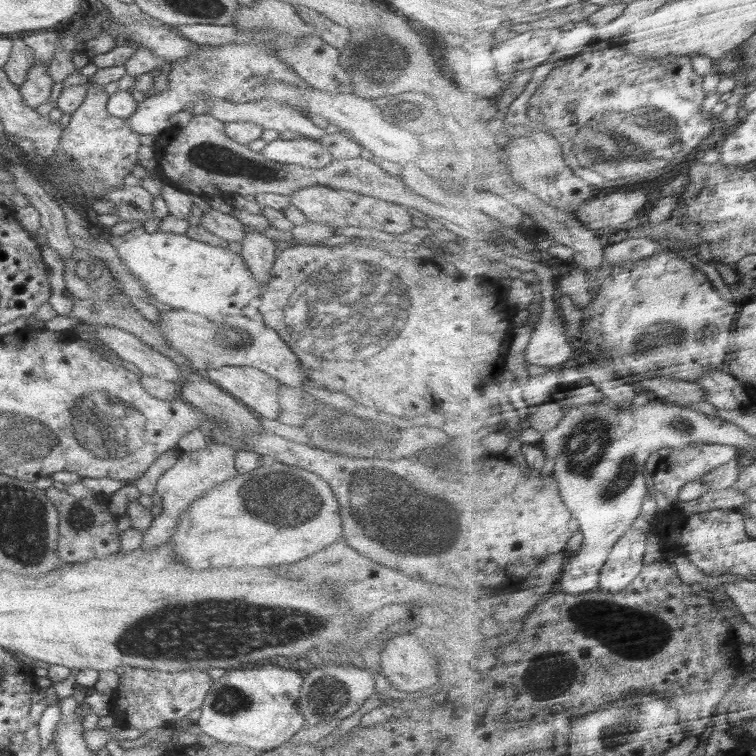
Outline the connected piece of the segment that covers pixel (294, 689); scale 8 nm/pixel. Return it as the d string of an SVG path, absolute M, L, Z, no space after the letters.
M273 661L270 664L255 665L250 669L228 669L222 678L213 682L202 704L202 714L194 724L208 737L222 743L230 742L250 751L274 750L306 727L305 717L298 706L302 684L303 673L279 667Z

